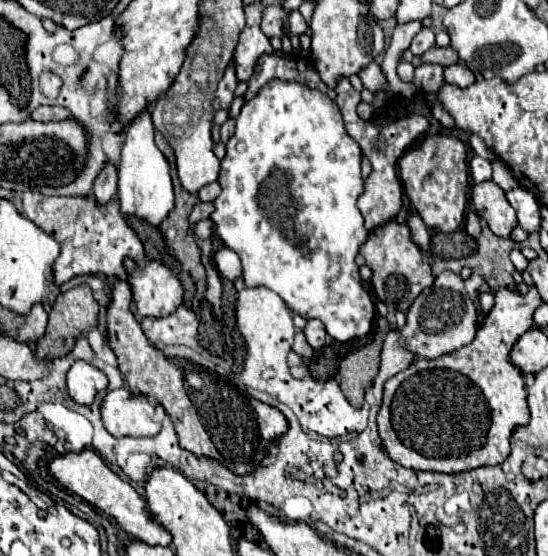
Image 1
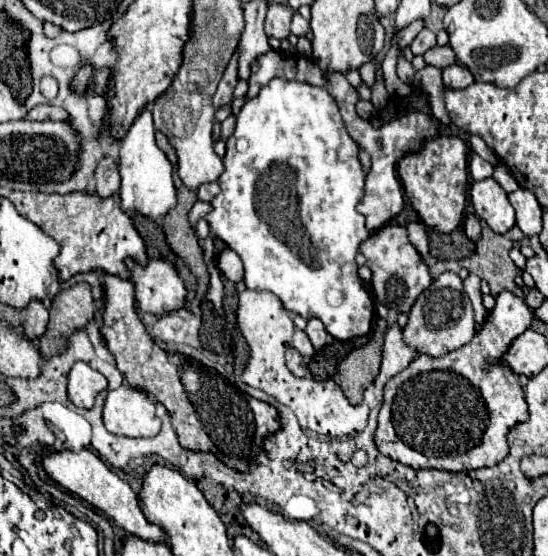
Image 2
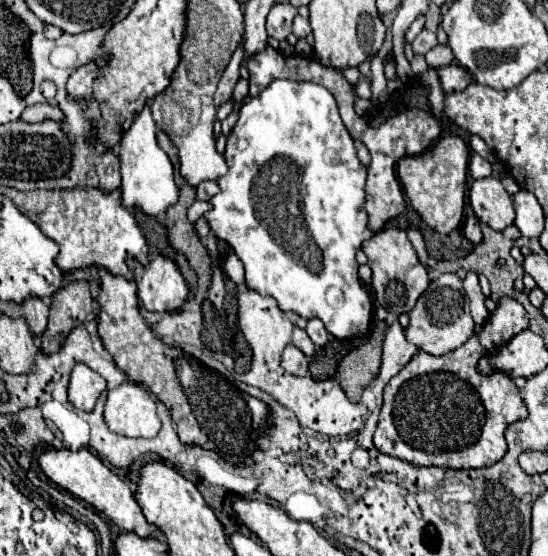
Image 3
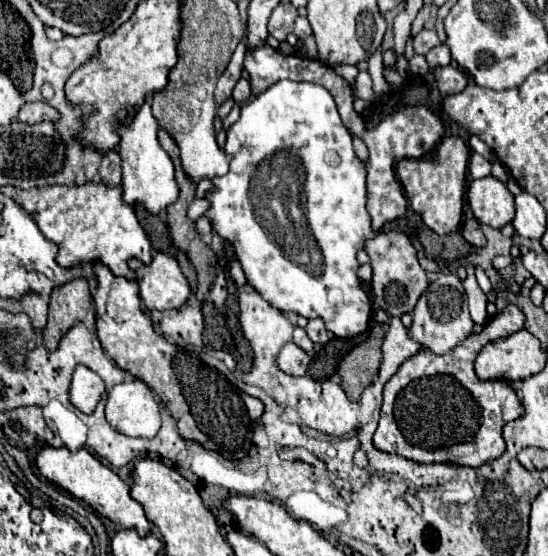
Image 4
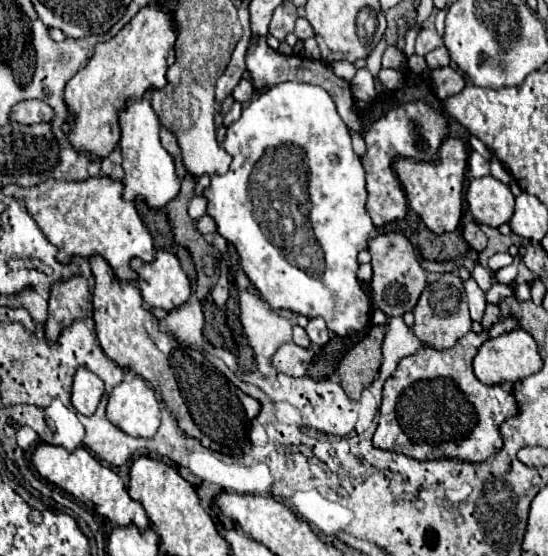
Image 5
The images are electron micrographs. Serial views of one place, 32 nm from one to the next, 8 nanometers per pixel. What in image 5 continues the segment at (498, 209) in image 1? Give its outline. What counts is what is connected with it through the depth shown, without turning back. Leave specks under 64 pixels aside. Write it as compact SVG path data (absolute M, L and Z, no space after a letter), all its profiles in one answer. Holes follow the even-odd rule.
M492 176L472 178L466 190L466 202L474 220L492 228L506 224L514 212L514 194Z

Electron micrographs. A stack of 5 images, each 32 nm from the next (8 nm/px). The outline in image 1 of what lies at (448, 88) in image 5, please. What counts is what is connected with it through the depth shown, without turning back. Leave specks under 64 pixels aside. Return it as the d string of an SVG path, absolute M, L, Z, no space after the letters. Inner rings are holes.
M452 64L448 68L444 68L444 82L446 84L454 84L460 88L466 88L474 82L474 74L466 64Z

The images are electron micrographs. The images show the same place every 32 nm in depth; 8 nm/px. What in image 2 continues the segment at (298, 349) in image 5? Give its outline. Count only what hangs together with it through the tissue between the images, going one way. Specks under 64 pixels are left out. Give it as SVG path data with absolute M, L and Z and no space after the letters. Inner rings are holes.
M292 346L286 350L286 368L288 368L294 376L298 376L298 378L310 374L310 372L308 372L308 362L306 362L306 358L304 358L296 348L292 348Z

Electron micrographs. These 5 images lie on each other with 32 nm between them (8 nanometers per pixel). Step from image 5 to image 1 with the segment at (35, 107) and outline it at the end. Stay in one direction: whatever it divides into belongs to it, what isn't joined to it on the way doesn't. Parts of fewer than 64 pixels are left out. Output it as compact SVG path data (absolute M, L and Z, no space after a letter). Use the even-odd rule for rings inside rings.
M38 106L30 114L30 118L38 120L38 122L48 122L48 120L68 120L68 118L72 118L72 114L60 106Z

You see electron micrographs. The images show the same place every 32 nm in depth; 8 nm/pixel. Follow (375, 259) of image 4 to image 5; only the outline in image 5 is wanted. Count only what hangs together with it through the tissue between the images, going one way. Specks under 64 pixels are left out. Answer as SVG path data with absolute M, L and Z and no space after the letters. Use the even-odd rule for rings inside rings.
M380 234L368 242L368 252L372 256L372 302L388 318L402 316L414 310L422 290L426 288L426 270L416 262L414 246L404 238L404 234Z

